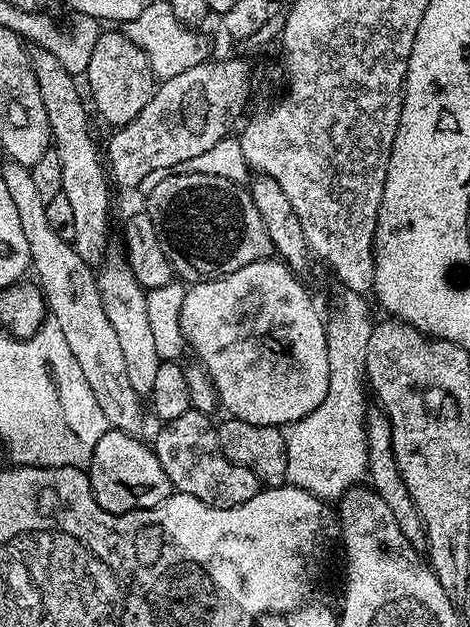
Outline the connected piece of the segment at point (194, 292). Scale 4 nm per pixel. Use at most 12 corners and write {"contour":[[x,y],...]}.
{"contour":[[289,267],[184,292],[219,406],[285,428],[326,397]]}

